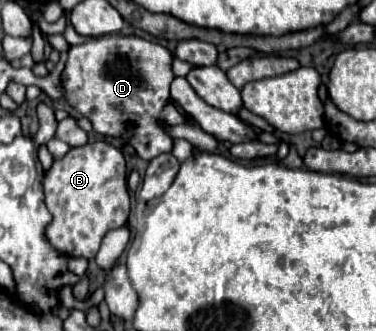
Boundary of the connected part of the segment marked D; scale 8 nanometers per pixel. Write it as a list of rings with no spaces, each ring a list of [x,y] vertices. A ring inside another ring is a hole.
[[[111,33],[105,37],[89,39],[81,45],[73,45],[69,49],[69,57],[67,57],[65,69],[61,73],[63,97],[75,111],[79,111],[83,117],[87,117],[91,121],[91,125],[97,133],[107,135],[107,137],[121,137],[123,141],[133,145],[137,157],[151,161],[153,157],[157,157],[161,153],[169,153],[173,149],[175,139],[165,131],[165,127],[173,127],[173,125],[181,125],[181,123],[195,125],[195,121],[191,117],[179,113],[175,103],[169,101],[171,99],[169,87],[171,87],[171,81],[175,79],[171,63],[173,63],[173,53],[169,49],[161,47],[159,43],[151,43],[147,39],[135,37],[135,35]]]

